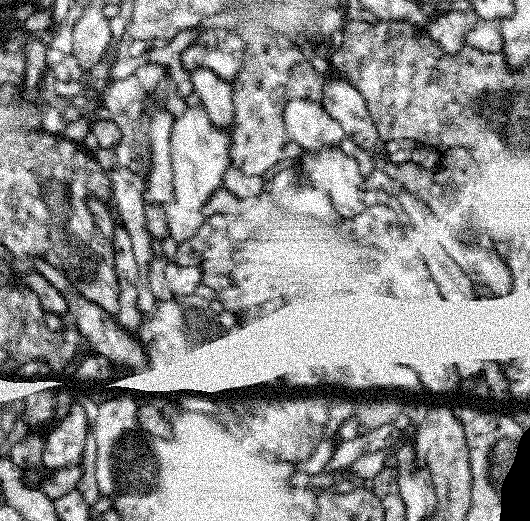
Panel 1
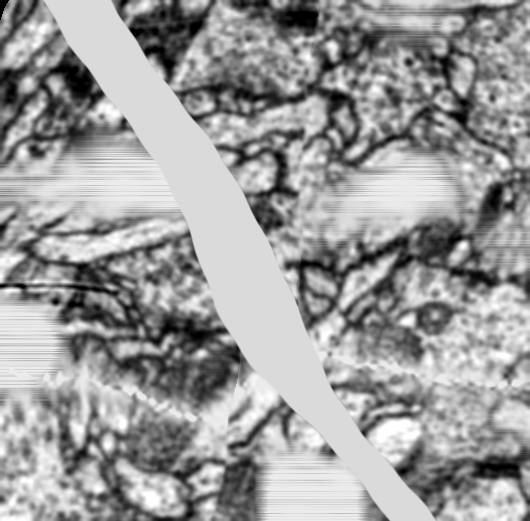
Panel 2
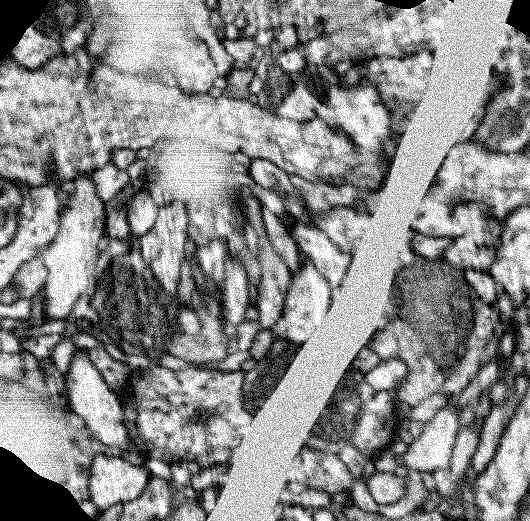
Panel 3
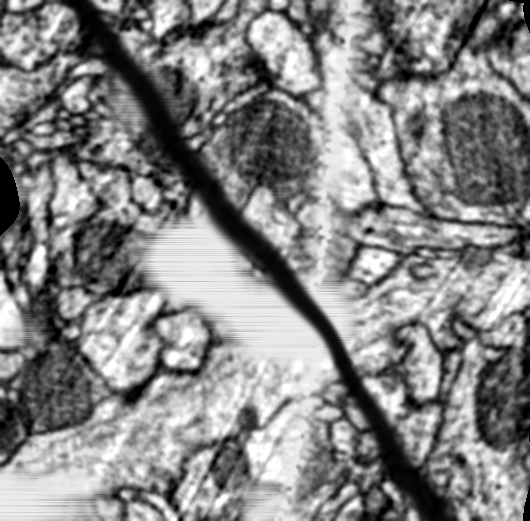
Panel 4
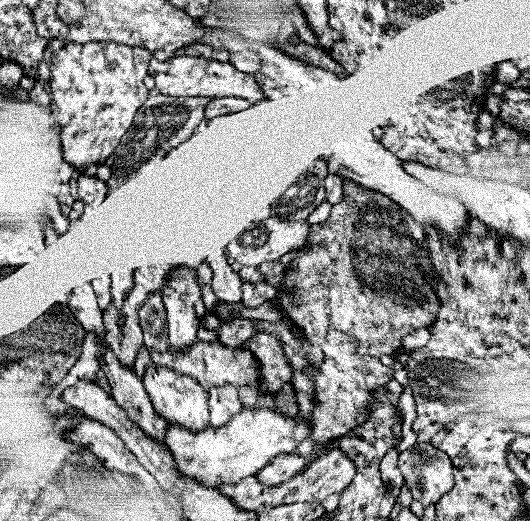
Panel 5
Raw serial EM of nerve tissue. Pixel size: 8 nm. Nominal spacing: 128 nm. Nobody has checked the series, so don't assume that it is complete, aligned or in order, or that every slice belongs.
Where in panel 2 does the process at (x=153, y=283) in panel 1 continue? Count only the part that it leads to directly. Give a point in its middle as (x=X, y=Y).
(x=315, y=305)

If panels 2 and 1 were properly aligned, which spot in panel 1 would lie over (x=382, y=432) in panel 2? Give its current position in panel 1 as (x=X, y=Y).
(x=51, y=365)

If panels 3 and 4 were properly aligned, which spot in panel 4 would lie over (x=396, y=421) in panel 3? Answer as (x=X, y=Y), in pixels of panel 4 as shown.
(x=109, y=156)

